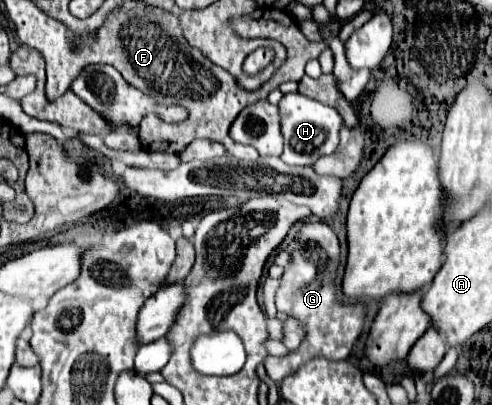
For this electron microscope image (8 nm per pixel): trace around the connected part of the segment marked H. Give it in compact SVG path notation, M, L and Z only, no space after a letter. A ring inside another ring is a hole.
M287 93L277 103L281 117L281 133L285 139L285 151L281 161L287 165L313 165L321 155L331 155L339 145L339 129L343 127L341 115L301 93Z

